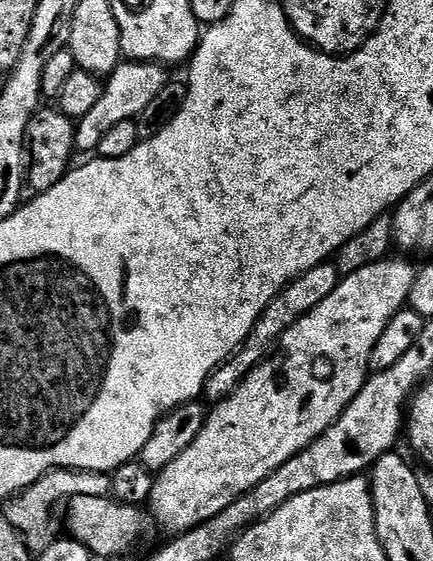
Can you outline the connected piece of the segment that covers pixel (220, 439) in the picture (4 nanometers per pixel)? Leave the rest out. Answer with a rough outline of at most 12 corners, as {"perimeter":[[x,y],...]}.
{"perimeter":[[416,267],[348,273],[156,473],[180,534],[311,446]]}

